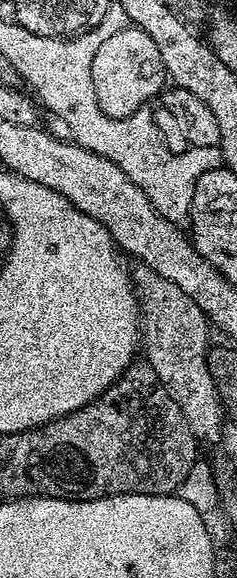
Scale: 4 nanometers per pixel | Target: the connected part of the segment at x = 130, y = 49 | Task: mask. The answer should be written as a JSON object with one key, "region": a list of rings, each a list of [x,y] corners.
{"region":[[[132,25],[103,39],[101,48],[97,48],[97,56],[93,56],[91,75],[97,104],[101,104],[101,112],[110,118],[128,118],[133,112],[144,109],[147,101],[155,93],[156,97],[168,81],[167,70],[161,64],[161,52],[157,52],[153,36]]]}

